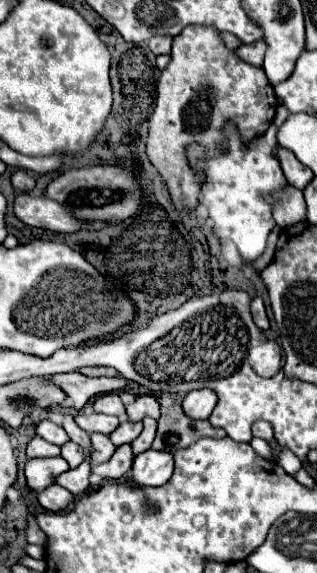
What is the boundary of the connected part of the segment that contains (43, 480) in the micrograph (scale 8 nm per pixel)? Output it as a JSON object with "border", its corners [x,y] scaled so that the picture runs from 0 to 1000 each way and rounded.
{"border":[[[180,796],[180,799],[104,799],[79,810],[85,848],[98,855],[129,859],[136,852],[155,852],[161,845],[174,845],[174,834],[211,820],[218,820],[218,810],[192,796]]]}

